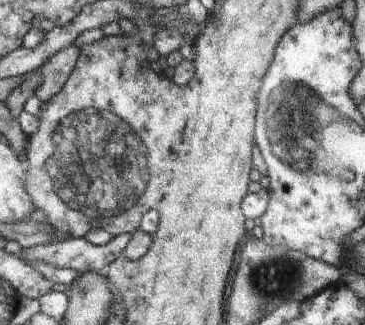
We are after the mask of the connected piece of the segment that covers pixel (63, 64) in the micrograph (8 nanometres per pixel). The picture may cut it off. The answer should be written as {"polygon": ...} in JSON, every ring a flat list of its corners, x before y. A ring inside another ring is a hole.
{"polygon":[[69,44,57,50,49,60,40,67,41,84,34,88,34,95,43,102,49,102,63,84,67,82,70,72,75,68,79,58,80,49,75,44]]}

